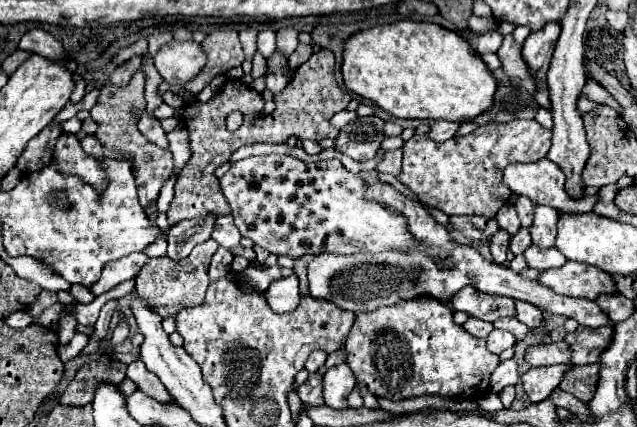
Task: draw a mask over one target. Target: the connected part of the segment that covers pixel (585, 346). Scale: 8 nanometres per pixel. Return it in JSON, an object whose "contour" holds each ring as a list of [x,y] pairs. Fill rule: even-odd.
{"contour":[[[578,326],[576,332],[566,334],[564,342],[572,346],[572,366],[598,362],[598,356],[604,350],[604,346],[610,344],[610,338],[612,338],[612,326],[602,328]]]}

